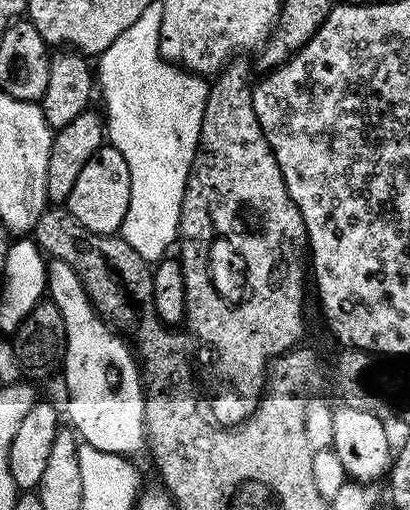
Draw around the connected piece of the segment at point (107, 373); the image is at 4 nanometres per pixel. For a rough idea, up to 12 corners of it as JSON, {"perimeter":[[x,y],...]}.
{"perimeter":[[47,262],[67,333],[70,425],[135,456],[145,400],[132,347],[99,317],[69,264]]}

